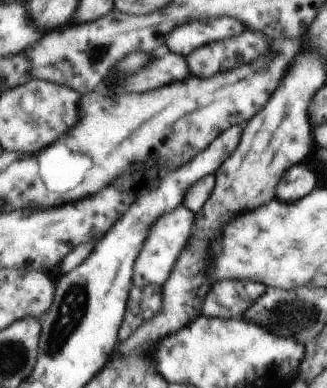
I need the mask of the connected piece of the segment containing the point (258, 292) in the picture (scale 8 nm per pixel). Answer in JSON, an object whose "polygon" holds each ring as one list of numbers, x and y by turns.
{"polygon":[[229,280,229,282,217,282,213,286,213,294,205,298,205,314,207,318,239,319,249,311,261,297,267,292,265,284,255,284,249,280]]}

